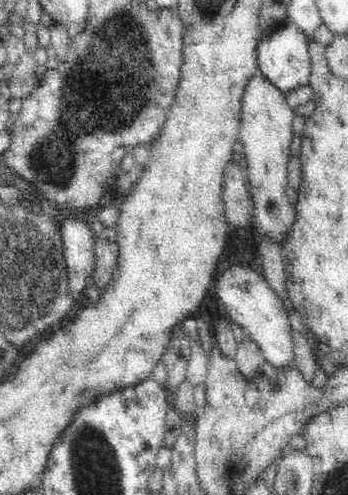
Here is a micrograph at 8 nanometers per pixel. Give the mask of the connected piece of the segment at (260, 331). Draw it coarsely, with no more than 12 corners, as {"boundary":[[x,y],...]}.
{"boundary":[[249,266],[215,282],[228,317],[277,368],[293,364],[283,298]]}

